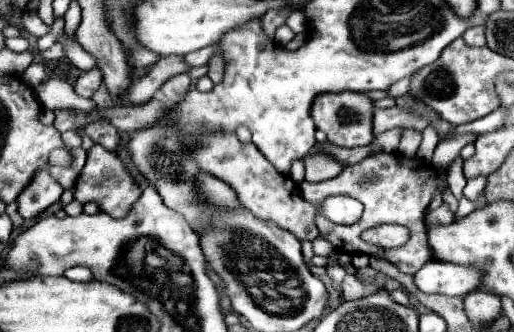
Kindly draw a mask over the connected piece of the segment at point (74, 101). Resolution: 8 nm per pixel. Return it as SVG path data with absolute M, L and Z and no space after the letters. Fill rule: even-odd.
M59 74L57 78L49 78L47 82L41 82L35 90L45 110L77 110L85 114L91 114L93 110L97 110L97 104L91 98L77 96L73 86Z

